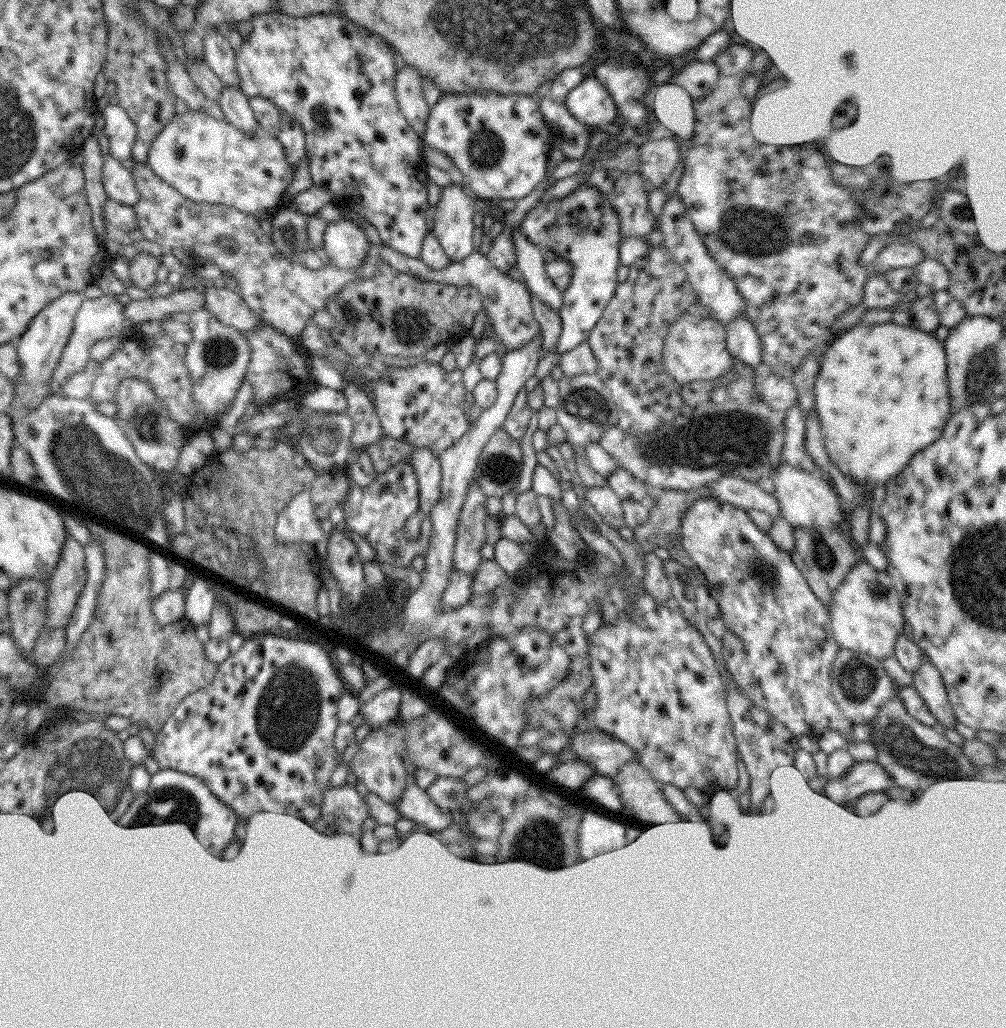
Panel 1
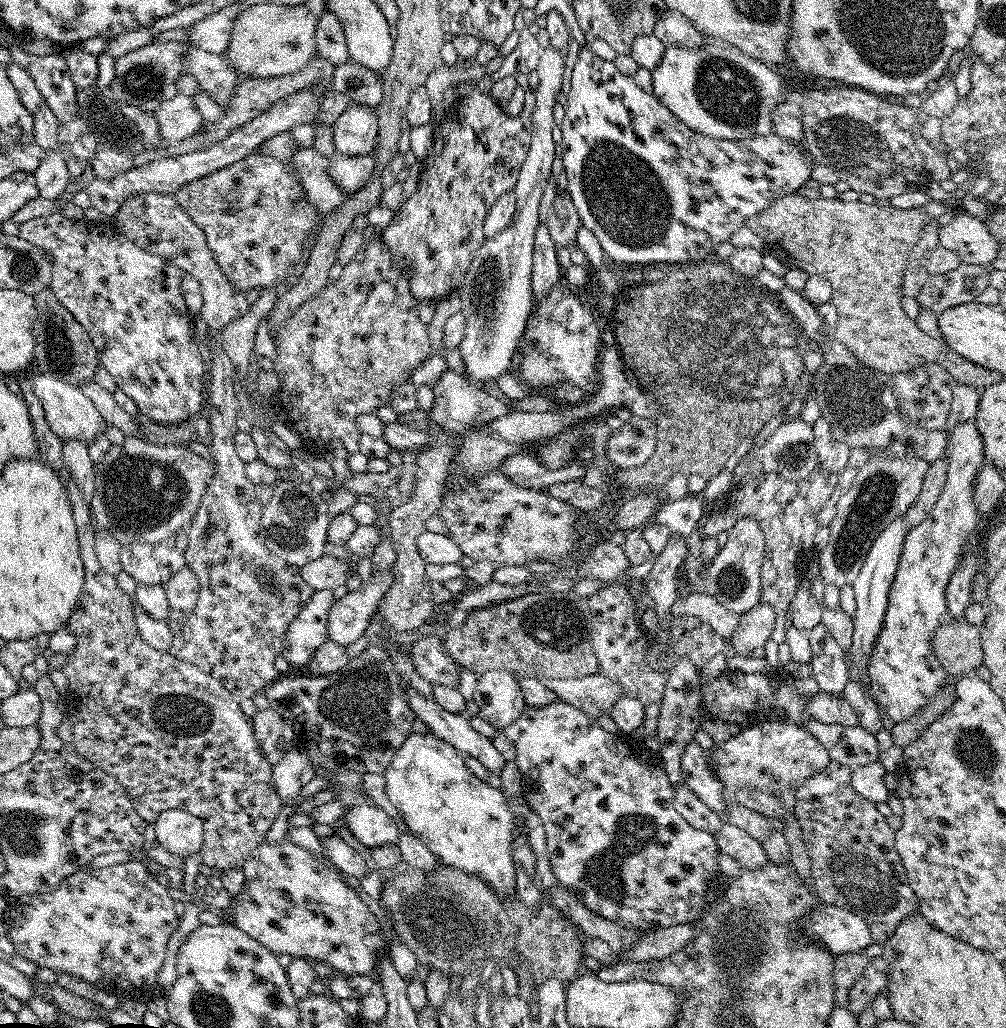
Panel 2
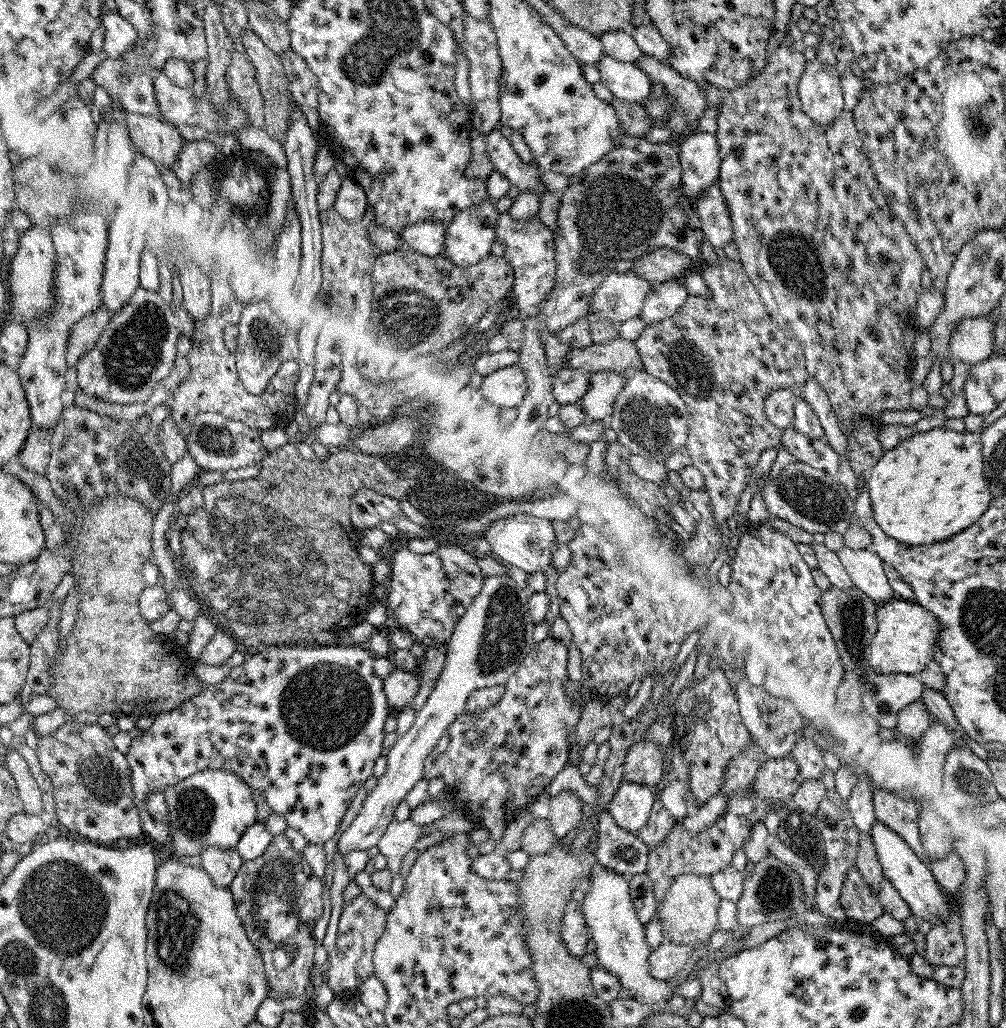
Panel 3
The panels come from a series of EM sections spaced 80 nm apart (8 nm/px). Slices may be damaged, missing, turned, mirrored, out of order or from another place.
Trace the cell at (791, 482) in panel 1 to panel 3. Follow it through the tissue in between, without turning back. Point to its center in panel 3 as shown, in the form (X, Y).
(865, 567)

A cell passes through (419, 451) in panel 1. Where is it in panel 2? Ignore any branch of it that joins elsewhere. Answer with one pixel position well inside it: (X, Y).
(524, 471)

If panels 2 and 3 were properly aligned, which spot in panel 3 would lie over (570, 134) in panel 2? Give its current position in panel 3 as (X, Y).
(368, 759)

